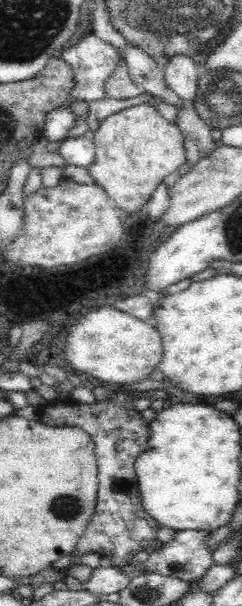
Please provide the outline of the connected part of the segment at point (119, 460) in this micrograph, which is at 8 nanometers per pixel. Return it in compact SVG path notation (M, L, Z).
M113 392L108 400L95 400L92 403L74 403L74 406L60 402L46 402L38 409L42 423L54 426L78 426L86 431L95 444L98 463L99 489L97 505L88 523L86 532L70 554L76 560L85 554L98 554L112 561L113 567L123 568L140 551L150 549L160 526L143 510L139 498L138 477L135 462L144 453L150 440L150 422L142 416L142 410L135 409L136 397L127 393Z

